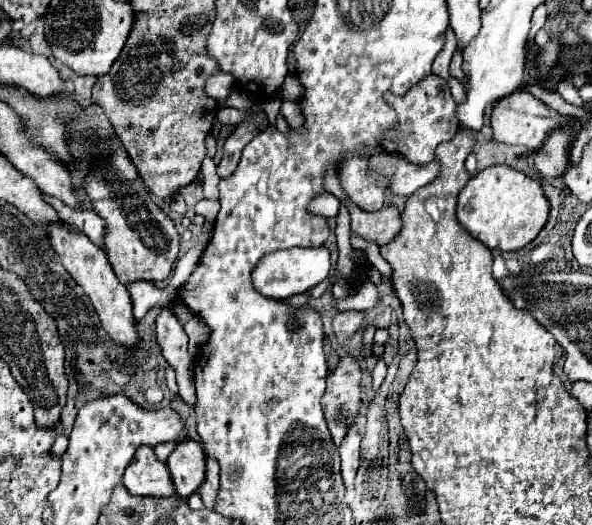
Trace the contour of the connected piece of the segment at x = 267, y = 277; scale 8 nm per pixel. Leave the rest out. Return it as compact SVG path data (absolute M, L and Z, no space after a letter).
M291 247L285 251L275 251L275 253L265 255L253 271L253 285L265 297L289 299L289 297L305 293L311 287L325 281L329 271L331 271L331 259L329 259L327 247L307 247L307 249Z

